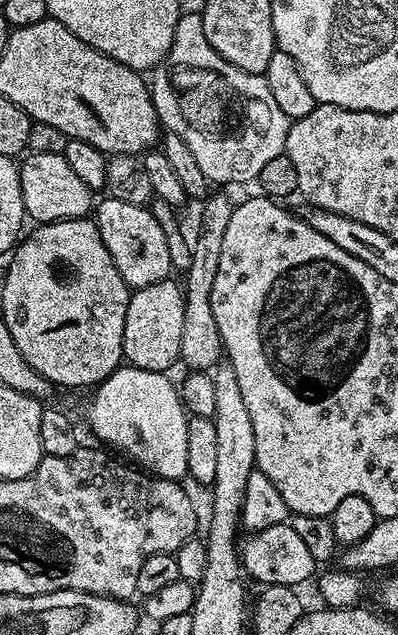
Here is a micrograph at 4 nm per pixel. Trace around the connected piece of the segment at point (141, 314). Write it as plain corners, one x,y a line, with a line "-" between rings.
170,277
157,284
140,286
131,290
131,299
125,308
123,356
126,365
142,370
170,371
174,362
180,361
181,327
185,325
185,300
183,287

